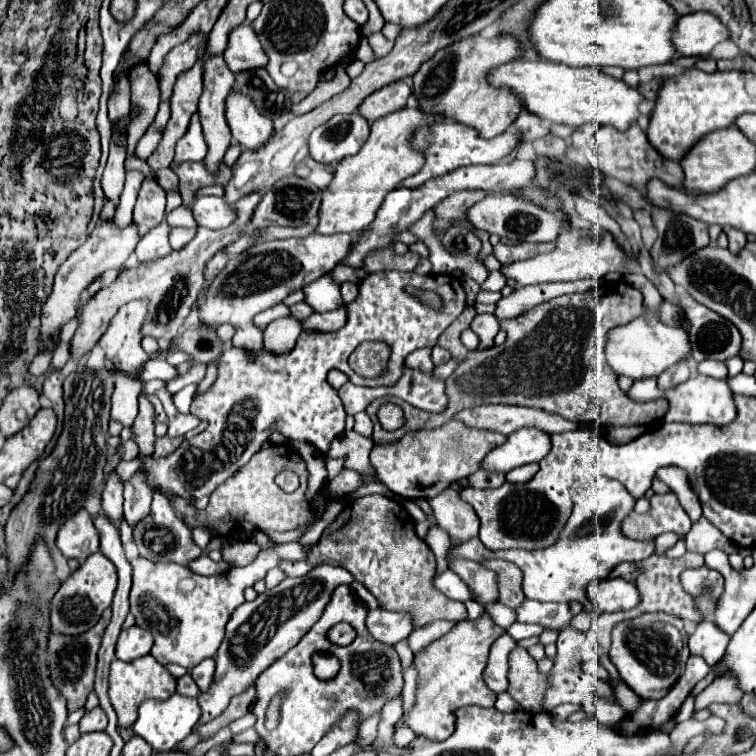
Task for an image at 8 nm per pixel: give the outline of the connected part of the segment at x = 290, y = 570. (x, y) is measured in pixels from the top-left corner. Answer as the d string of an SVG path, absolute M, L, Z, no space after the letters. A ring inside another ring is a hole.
M286 561L280 565L280 569L284 569L288 577L302 577L312 569L312 565L308 565L306 561Z

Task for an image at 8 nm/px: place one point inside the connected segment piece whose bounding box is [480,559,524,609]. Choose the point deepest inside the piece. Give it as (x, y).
(510, 593)

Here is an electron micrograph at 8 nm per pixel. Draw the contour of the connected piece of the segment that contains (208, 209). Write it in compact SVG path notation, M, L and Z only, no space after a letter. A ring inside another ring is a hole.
M200 197L192 203L192 215L198 227L206 229L224 229L230 225L232 217L236 217L230 203L222 197Z

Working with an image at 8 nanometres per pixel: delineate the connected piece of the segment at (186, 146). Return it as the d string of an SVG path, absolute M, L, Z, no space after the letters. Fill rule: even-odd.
M194 113L192 125L190 125L186 137L180 139L176 145L174 165L184 163L184 161L202 161L204 155L206 155L206 143L204 143L200 121L198 121L198 113Z

